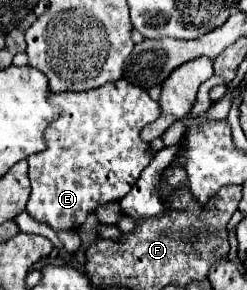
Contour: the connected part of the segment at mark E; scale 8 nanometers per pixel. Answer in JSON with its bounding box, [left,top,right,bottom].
[25,79,161,231]

